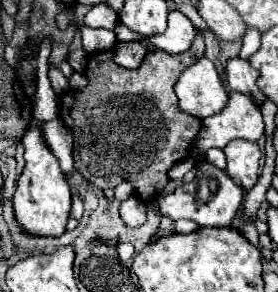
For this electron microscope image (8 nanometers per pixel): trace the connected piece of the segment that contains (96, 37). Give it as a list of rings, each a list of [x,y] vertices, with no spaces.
[[[77,25],[77,29],[81,31],[81,39],[83,39],[83,49],[87,53],[95,53],[95,51],[105,51],[105,49],[113,49],[117,43],[117,37],[111,29],[91,29],[87,25]]]

